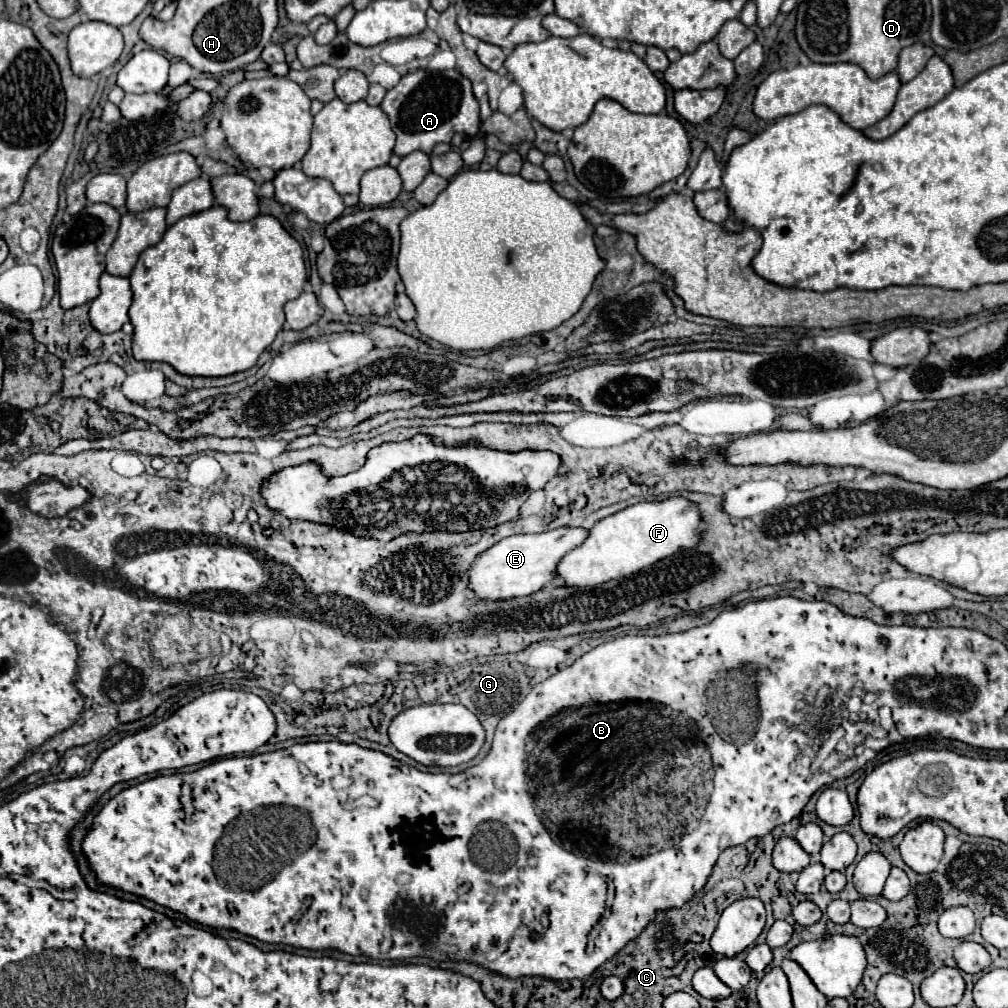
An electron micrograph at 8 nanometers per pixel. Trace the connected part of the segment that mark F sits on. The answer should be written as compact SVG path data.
M678 496L664 502L640 502L596 522L586 540L558 562L556 574L560 580L564 580L562 586L596 588L614 578L636 574L680 548L698 544L698 540L700 516L694 502Z

